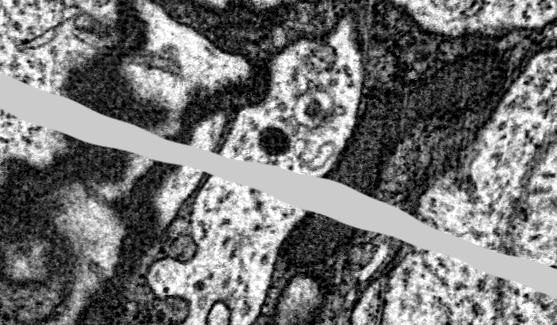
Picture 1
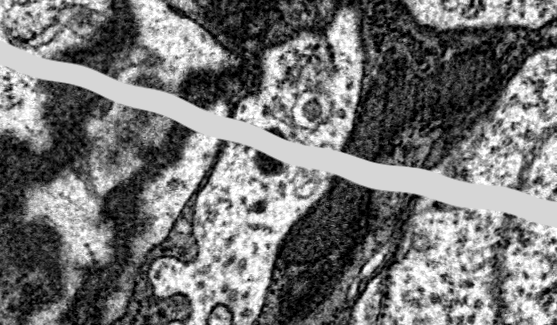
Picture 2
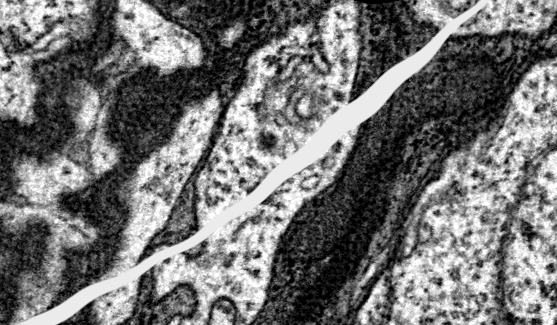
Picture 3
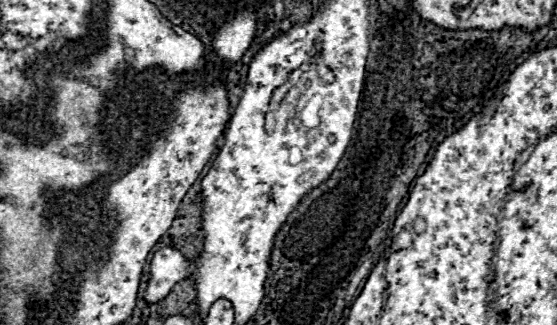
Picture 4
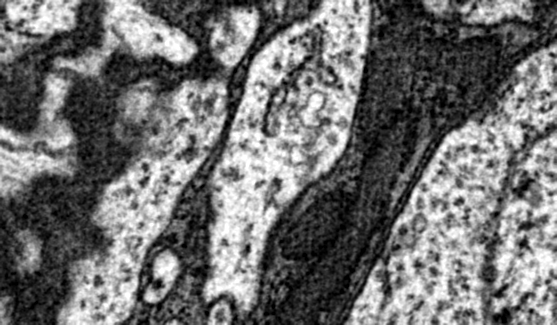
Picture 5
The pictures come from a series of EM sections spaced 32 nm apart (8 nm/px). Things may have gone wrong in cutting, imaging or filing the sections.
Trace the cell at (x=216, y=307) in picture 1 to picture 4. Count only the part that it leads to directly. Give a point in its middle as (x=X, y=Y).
(x=221, y=319)

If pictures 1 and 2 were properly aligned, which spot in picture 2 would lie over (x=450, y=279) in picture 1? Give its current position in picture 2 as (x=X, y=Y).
(x=452, y=277)

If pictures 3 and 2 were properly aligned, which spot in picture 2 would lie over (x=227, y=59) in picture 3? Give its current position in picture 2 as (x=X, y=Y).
(x=235, y=55)

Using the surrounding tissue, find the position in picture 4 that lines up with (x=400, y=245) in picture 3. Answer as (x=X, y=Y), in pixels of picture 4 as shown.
(x=397, y=240)

